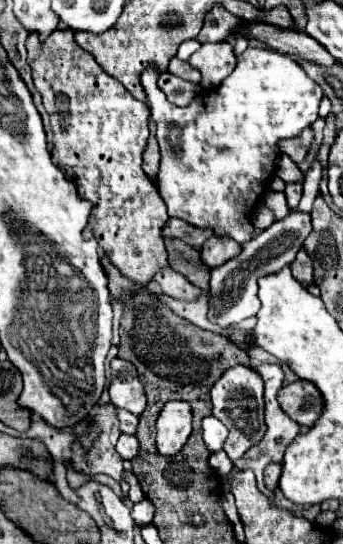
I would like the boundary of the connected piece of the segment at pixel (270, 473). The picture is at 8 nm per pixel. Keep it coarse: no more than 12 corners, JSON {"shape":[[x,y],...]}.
{"shape":[[269,463],[265,467],[265,485],[275,489],[281,465]]}

